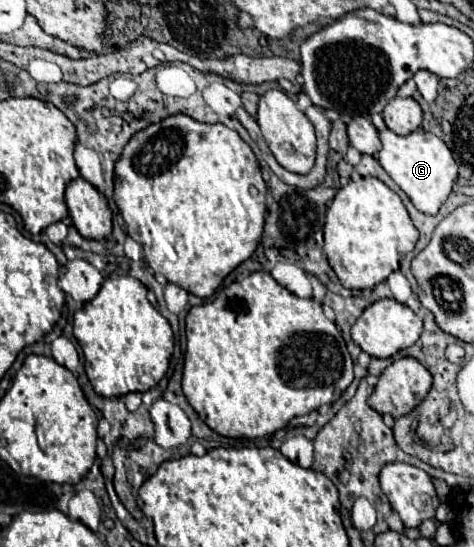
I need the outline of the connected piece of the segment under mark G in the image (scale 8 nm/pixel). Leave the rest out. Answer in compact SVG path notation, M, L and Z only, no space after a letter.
M386 129L380 133L380 141L382 141L382 149L378 151L376 159L384 167L384 171L410 197L410 201L418 211L436 215L440 205L452 193L452 185L458 177L458 165L446 143L432 133L426 133L424 129L418 129L404 137Z

